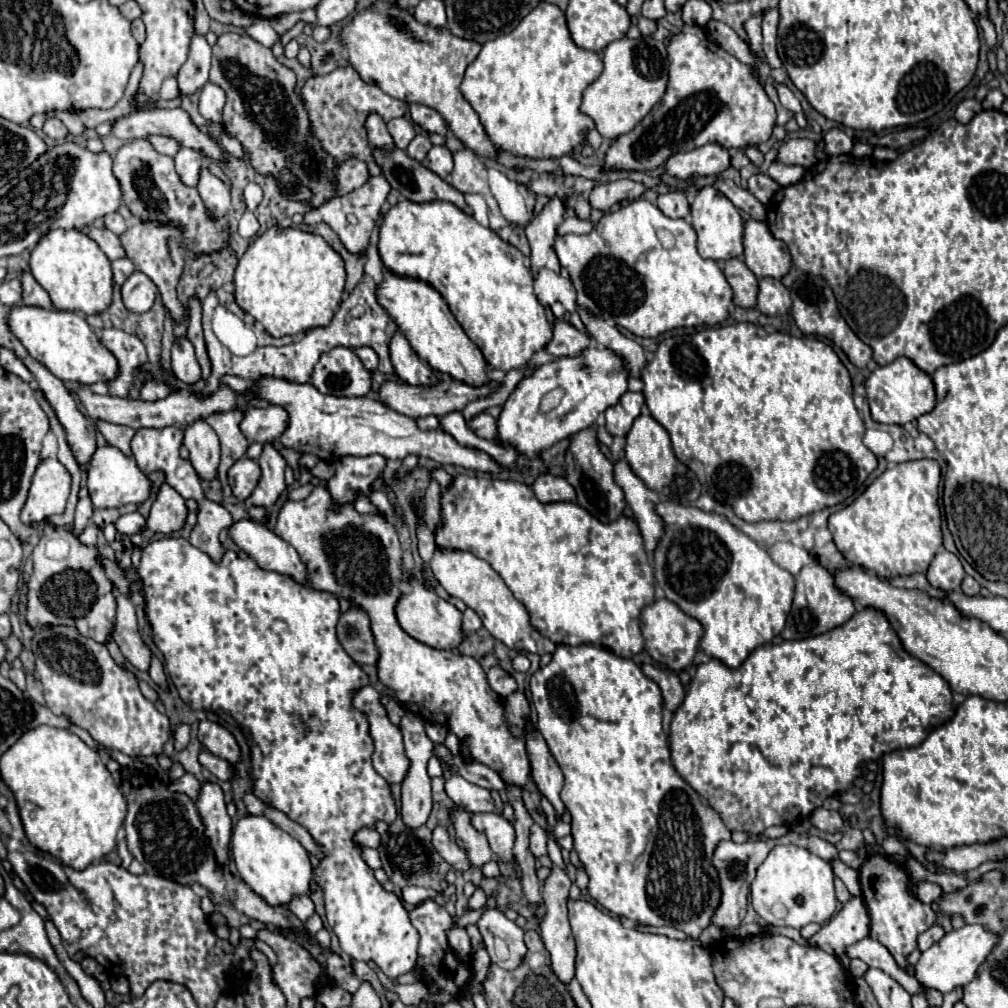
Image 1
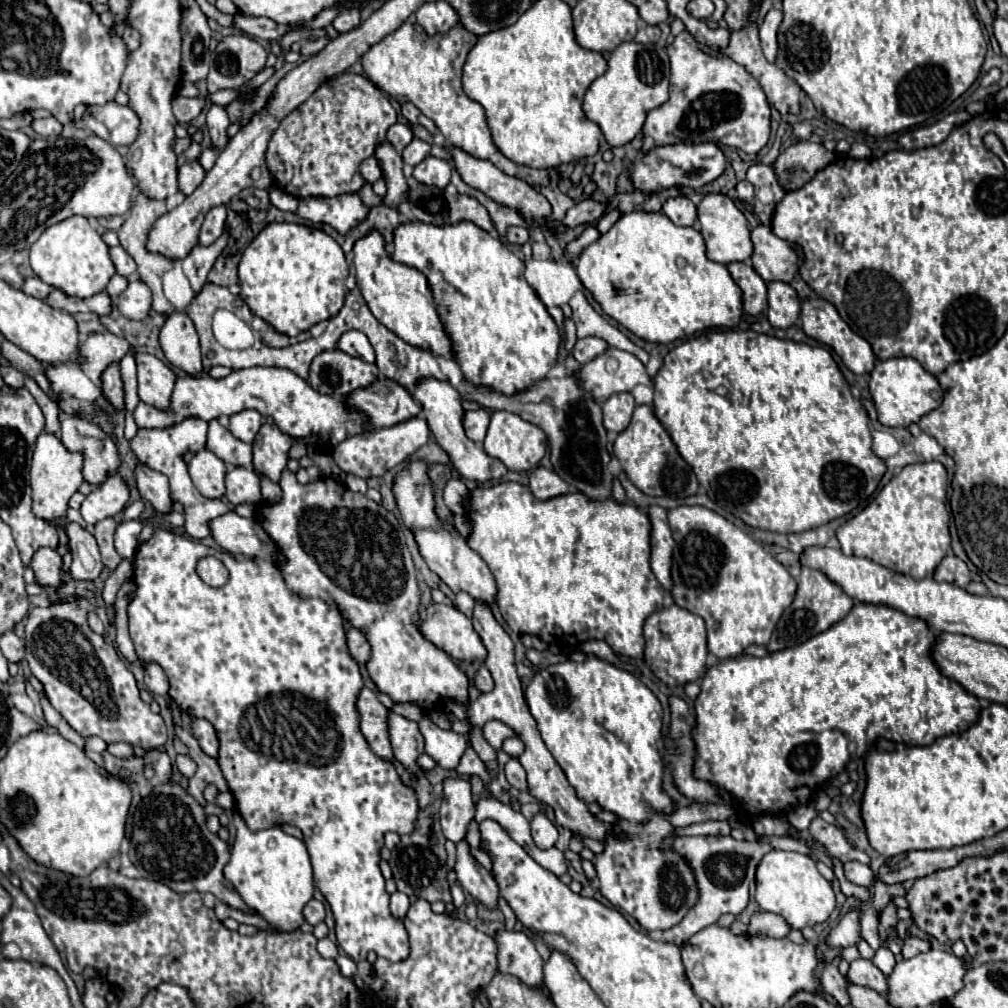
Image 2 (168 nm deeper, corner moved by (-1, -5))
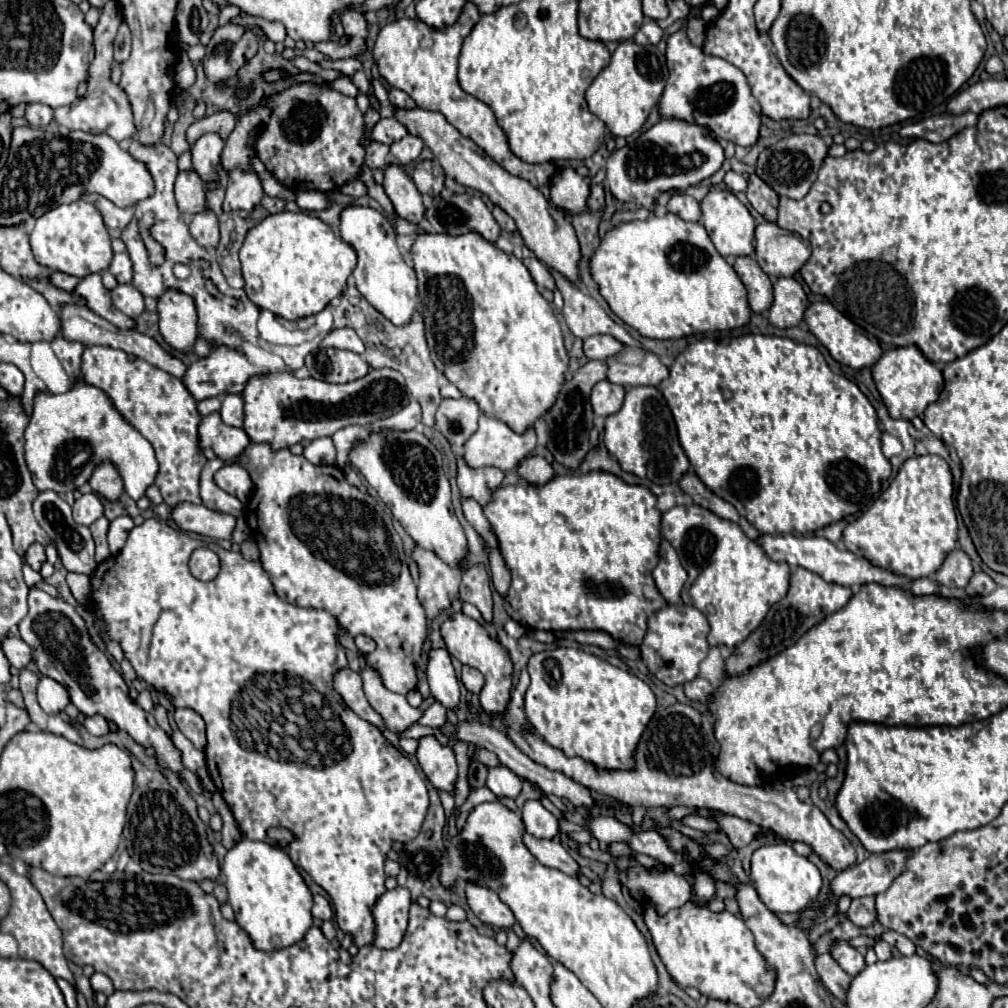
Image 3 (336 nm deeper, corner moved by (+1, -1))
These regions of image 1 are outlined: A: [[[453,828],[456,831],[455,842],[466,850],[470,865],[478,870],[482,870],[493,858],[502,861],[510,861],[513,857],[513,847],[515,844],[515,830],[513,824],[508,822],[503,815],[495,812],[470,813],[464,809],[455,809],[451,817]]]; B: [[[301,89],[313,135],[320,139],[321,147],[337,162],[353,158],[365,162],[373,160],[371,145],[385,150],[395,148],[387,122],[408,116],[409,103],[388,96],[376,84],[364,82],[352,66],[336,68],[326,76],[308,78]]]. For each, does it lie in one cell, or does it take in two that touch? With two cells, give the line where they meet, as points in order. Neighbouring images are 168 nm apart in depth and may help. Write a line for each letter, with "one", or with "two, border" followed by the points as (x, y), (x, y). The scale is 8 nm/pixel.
A: two, border (471, 813), (469, 822), (485, 835), (495, 857)
B: two, border (386, 122), (375, 111), (363, 122), (366, 139), (370, 145)

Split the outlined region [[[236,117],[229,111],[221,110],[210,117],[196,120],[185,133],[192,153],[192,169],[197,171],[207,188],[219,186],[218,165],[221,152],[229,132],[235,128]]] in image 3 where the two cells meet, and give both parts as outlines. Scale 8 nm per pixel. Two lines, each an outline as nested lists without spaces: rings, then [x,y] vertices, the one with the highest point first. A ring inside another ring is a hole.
[[[221,110],[210,117],[204,116],[203,119],[196,120],[195,123],[190,125],[185,133],[186,140],[189,145],[193,146],[199,137],[209,132],[219,132],[219,135],[226,140],[229,132],[235,128],[236,117],[229,111]]]
[[[219,132],[205,133],[191,146],[192,169],[197,171],[207,188],[216,189],[219,186],[218,165],[220,165],[221,152],[225,140]]]

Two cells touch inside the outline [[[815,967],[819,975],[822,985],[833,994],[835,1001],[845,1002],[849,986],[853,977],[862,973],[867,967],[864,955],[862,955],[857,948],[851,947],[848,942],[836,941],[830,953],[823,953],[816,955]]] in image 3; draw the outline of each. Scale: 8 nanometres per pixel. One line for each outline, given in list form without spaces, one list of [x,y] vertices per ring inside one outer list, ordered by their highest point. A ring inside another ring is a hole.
[[[836,941],[830,949],[830,954],[841,968],[853,977],[862,973],[868,964],[864,955],[857,948],[851,947],[848,942]]]
[[[830,953],[816,955],[814,962],[822,985],[833,994],[835,1001],[845,1002],[853,976],[844,971]]]

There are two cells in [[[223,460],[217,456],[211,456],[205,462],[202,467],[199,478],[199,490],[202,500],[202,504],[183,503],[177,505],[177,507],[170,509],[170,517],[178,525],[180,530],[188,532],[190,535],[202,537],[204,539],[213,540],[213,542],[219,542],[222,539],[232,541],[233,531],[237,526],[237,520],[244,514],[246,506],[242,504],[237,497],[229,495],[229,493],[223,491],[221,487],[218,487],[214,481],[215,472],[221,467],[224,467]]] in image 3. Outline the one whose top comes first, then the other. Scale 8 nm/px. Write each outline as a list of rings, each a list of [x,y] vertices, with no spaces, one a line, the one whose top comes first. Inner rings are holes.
[[[211,456],[203,465],[199,478],[202,504],[208,509],[230,513],[234,517],[240,518],[243,516],[246,506],[234,495],[223,491],[214,481],[215,472],[224,467],[224,464],[223,460],[217,456]]]
[[[183,503],[170,509],[170,517],[180,530],[190,535],[219,542],[222,539],[232,541],[233,531],[237,526],[237,517],[208,509],[203,504]]]

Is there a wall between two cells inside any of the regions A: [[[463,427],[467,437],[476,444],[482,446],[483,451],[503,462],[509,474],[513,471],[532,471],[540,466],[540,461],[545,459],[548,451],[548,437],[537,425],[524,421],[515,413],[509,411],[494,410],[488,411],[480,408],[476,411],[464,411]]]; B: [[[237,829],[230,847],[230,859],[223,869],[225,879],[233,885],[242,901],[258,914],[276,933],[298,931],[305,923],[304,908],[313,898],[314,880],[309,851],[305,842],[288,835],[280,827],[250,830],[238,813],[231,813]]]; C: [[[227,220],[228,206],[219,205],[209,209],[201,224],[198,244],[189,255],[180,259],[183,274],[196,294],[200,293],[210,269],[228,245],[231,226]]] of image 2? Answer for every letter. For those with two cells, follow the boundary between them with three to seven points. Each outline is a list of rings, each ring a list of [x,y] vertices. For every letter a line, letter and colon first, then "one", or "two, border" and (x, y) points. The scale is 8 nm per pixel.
A: two, border (491, 411), (486, 433), (481, 444)
B: one
C: two, border (227, 221), (223, 226), (221, 234), (212, 243), (198, 243)

